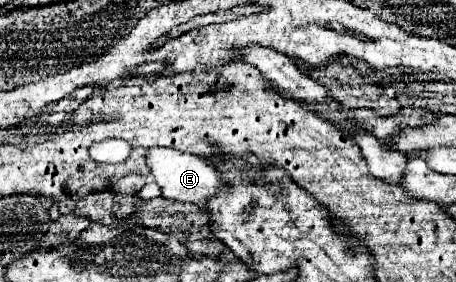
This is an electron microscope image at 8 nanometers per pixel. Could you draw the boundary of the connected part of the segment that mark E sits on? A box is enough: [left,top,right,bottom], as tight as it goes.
[148,147,230,205]

